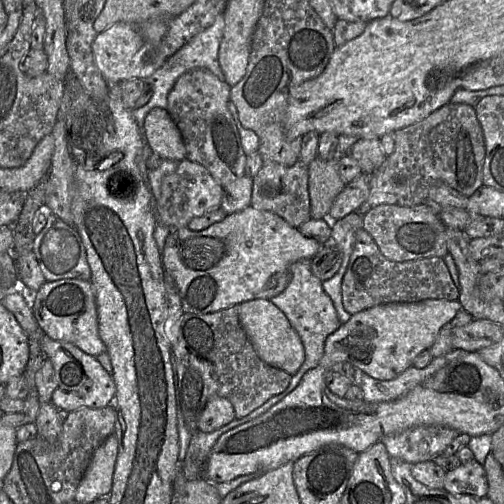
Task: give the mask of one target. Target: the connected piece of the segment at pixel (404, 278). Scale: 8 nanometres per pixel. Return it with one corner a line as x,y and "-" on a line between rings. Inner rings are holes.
360,228
356,232
353,252
341,283
342,303
354,315
387,303
418,302
425,299
458,300
459,288
441,257
395,262
387,259
372,236

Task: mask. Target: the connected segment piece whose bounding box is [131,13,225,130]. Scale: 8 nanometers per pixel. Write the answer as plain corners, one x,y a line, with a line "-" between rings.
222,13
216,17
214,23
209,28
198,33
178,52
171,56
162,67
160,67
150,77
144,80
151,85
153,92
152,96
146,105
141,108
133,108
131,111
137,125
141,130
144,119
150,110
153,108
162,108
166,110
169,92
173,88
176,80
187,71
195,68
206,68
210,70
215,76
217,76
218,79
225,81
224,73
218,61
218,52
223,37
224,26
224,13

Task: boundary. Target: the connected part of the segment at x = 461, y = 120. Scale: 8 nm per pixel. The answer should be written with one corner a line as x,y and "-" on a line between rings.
447,103
425,119
394,132
394,152
387,156
381,166
372,174
370,194
355,211
362,216
381,204
417,206
429,202
429,190
435,183
442,182
466,197
470,197
483,185
485,144
475,107
468,104

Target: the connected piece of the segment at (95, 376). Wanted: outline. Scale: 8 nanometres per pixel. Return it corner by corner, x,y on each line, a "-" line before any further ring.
43,338
43,351
54,368
54,380
57,387
51,402
59,409
72,412
81,408
103,408
111,406
116,394
116,385
112,376
104,369
96,357
91,356
72,343

